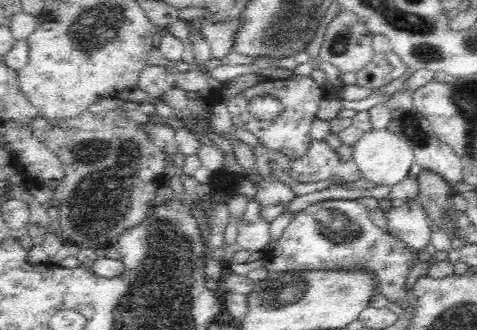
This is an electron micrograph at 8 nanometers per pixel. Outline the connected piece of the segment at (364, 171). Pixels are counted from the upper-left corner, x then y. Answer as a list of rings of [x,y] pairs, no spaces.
[[[373,128],[364,132],[352,147],[352,160],[358,165],[362,177],[377,186],[393,186],[399,184],[407,176],[414,163],[414,151],[410,143],[403,137],[387,128]]]

